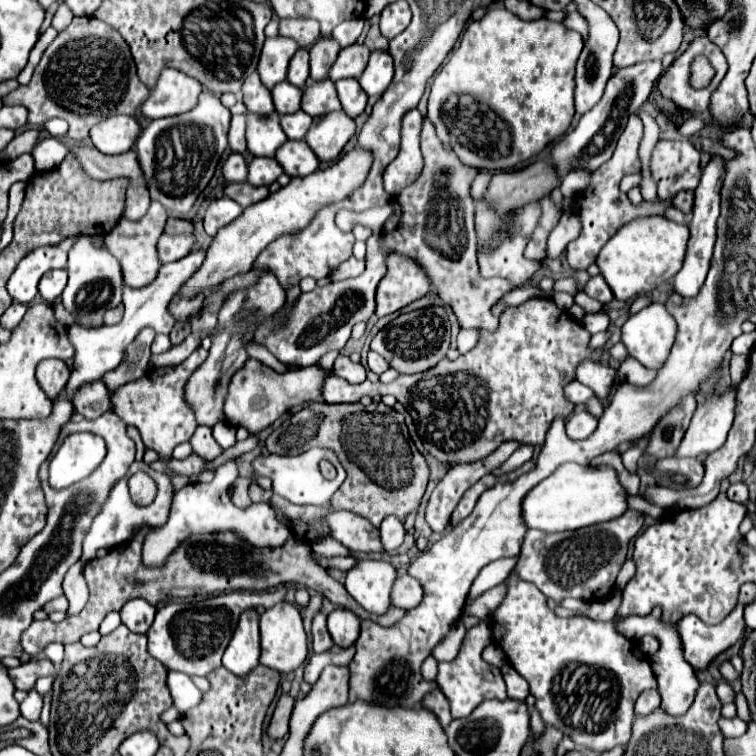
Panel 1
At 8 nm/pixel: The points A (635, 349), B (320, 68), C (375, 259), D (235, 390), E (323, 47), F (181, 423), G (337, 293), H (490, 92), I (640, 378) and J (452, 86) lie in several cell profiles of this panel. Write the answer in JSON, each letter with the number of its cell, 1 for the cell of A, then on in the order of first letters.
{"A":1,"B":2,"C":3,"D":4,"E":2,"F":5,"G":3,"H":6,"I":7,"J":6}

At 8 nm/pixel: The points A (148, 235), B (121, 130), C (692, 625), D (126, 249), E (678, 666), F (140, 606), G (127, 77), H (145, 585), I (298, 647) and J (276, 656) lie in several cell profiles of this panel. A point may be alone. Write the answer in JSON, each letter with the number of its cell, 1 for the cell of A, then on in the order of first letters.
{"A":1,"B":2,"C":3,"D":1,"E":4,"F":5,"G":6,"H":7,"I":8,"J":8}

